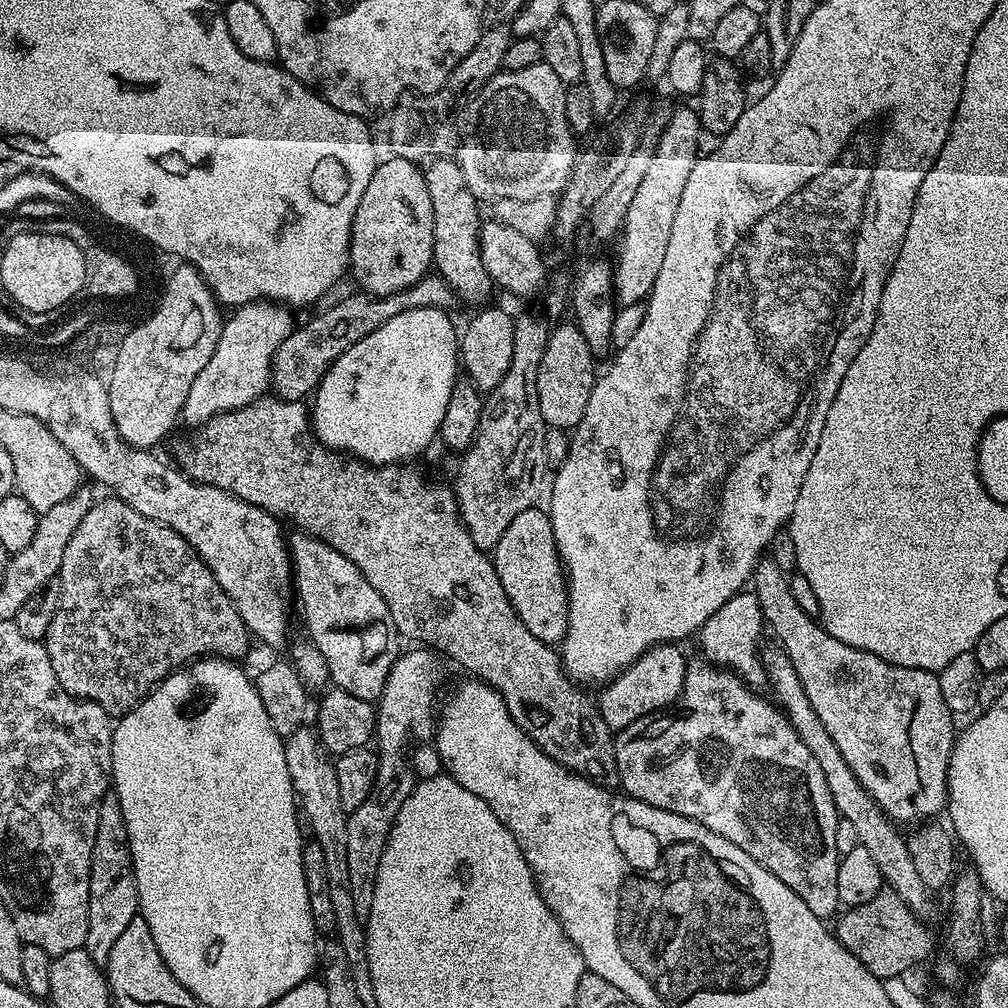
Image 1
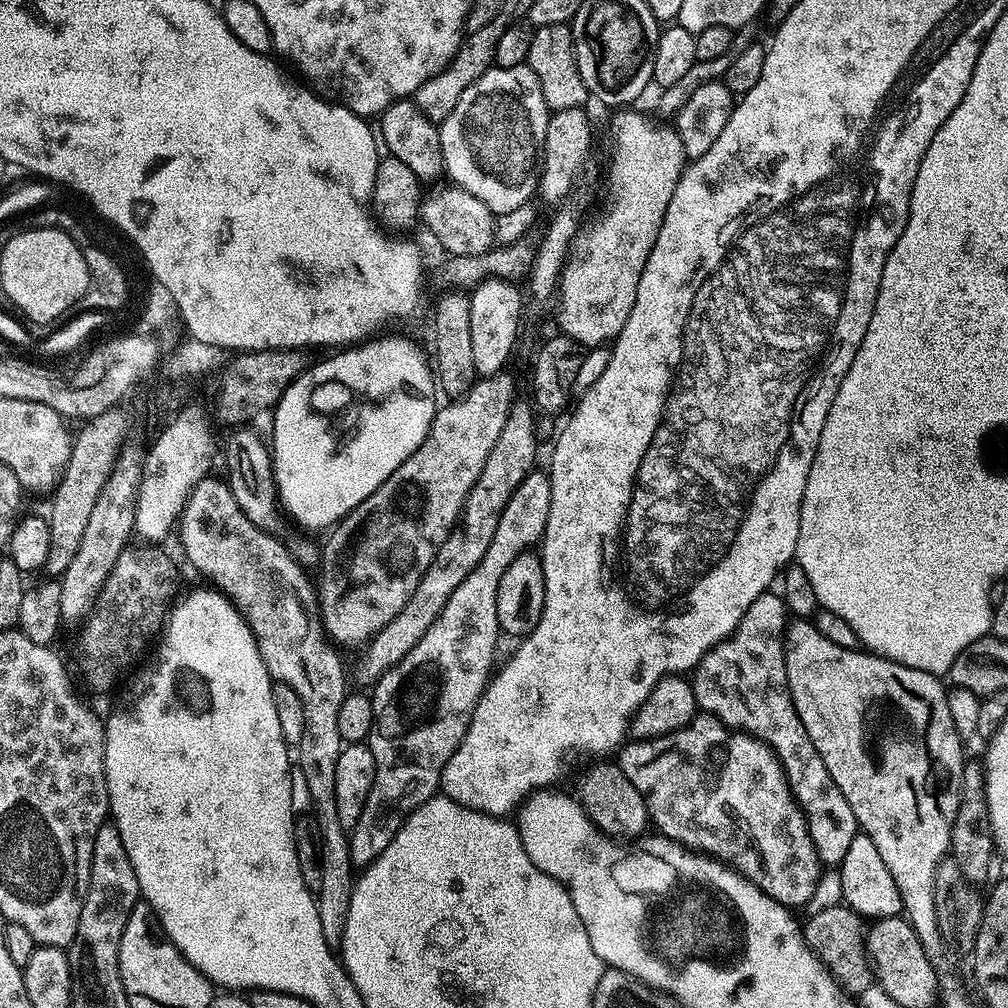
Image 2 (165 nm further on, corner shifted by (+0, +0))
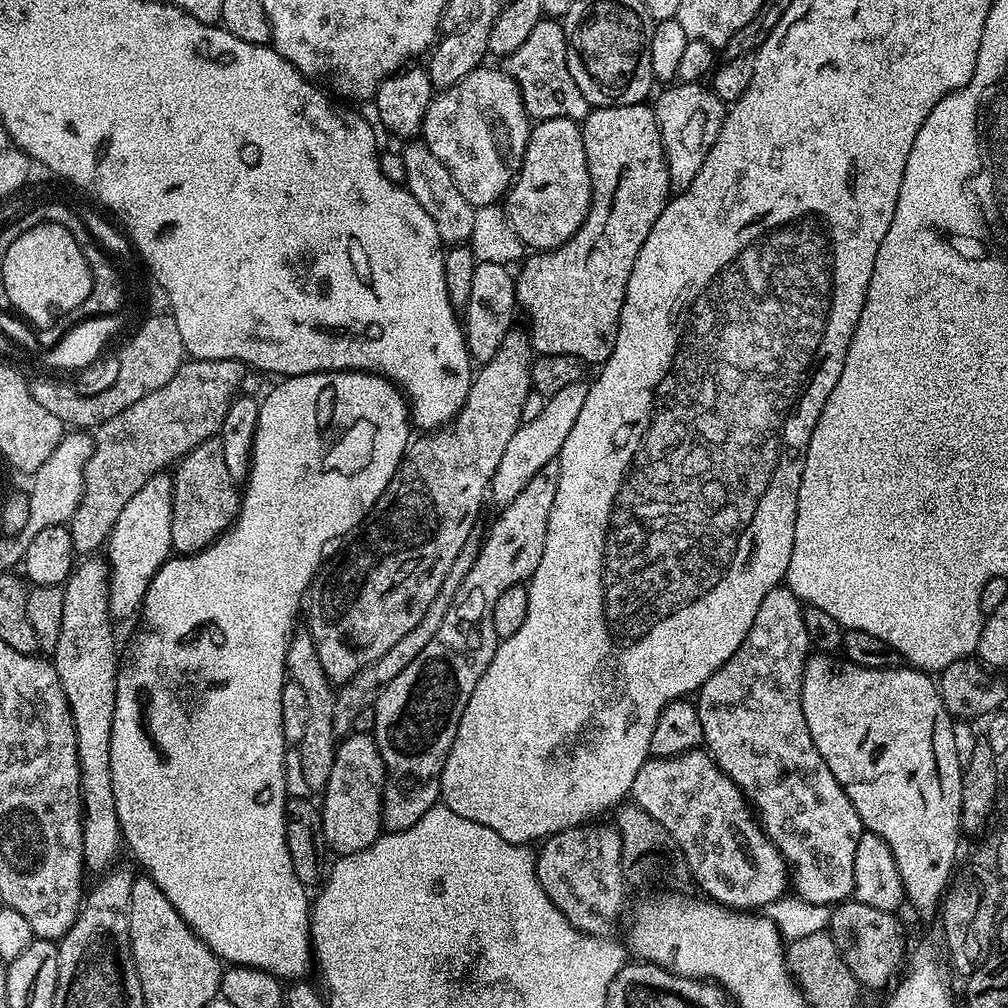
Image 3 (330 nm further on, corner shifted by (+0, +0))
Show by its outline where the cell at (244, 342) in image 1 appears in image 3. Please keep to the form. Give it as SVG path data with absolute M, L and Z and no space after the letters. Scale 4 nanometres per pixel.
M168 474L151 476L122 506L118 522L114 522L112 532L106 543L106 563L108 565L108 615L113 621L128 620L141 611L144 595L158 569L173 555L174 549L170 538L172 521L172 481Z

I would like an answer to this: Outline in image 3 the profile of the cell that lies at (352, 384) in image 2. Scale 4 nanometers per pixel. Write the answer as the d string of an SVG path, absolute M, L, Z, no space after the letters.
M311 372L281 379L277 384L280 385L270 389L268 397L260 400L260 413L246 477L248 489L243 489L240 513L236 515L232 527L198 554L180 554L169 558L158 569L144 595L144 629L133 638L132 649L125 660L123 657L116 674L110 766L120 834L126 848L132 851L133 858L144 867L141 868L143 875L150 877L158 890L166 894L192 933L221 961L232 966L244 964L247 968L260 968L263 972L271 972L274 976L292 982L308 976L308 967L314 964L314 953L310 935L310 892L298 874L294 874L294 862L290 862L290 850L286 846L284 808L290 799L288 776L284 773L286 741L282 734L286 649L294 632L292 623L300 608L300 595L309 591L325 559L324 547L331 540L339 541L347 537L364 521L403 460L410 443L410 405L404 393L392 381L375 372Z

